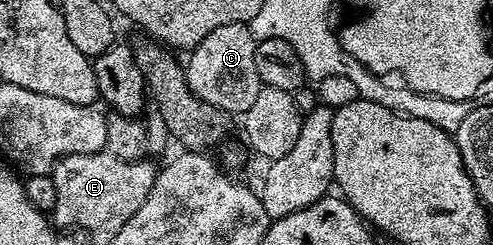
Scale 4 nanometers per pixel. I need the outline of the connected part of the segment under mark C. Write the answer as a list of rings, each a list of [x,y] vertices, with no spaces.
[[[243,22],[223,24],[223,28],[215,28],[211,36],[207,36],[198,46],[194,46],[188,55],[189,62],[184,63],[187,84],[199,100],[224,110],[230,116],[244,115],[251,104],[255,104],[255,96],[261,91],[261,77],[255,69],[255,48],[258,39],[253,37],[248,25]]]

